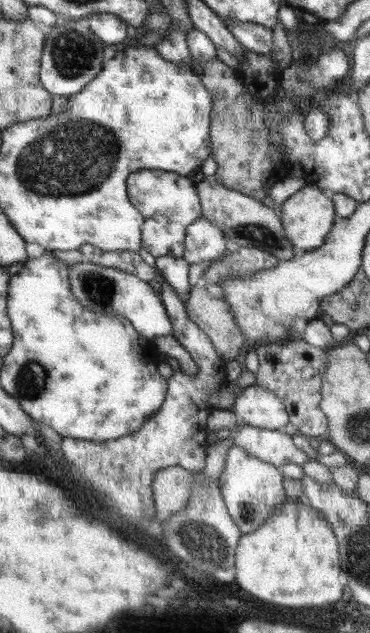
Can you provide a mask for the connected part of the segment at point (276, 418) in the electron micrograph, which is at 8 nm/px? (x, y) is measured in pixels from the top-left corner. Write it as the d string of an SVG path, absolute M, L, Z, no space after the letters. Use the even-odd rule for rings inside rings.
M256 383L243 388L231 408L240 421L256 428L280 431L289 422L283 400Z

